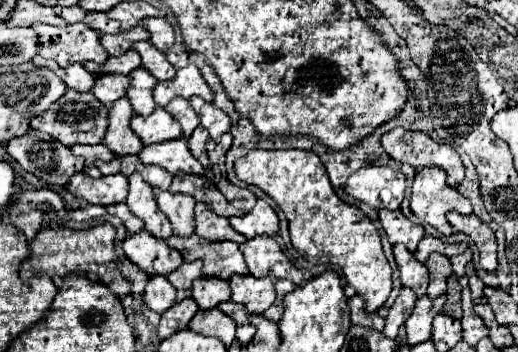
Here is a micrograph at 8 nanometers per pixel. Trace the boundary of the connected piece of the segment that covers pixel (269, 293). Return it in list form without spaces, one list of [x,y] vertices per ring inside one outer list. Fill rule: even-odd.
[[[232,275],[232,301],[246,305],[250,313],[264,313],[276,301],[272,279],[254,279],[254,275]]]

